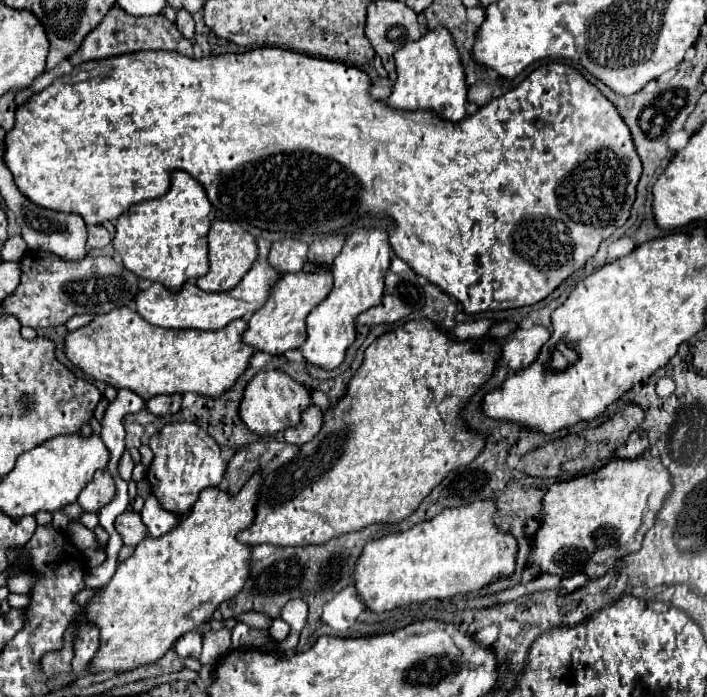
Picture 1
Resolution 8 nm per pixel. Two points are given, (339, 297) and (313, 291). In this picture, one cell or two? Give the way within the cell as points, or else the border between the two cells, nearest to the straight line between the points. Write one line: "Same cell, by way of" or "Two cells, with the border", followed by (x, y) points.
Two cells, with the border (300, 348), (307, 338), (306, 318), (308, 314), (316, 306), (319, 306), (332, 291), (334, 279), (331, 267)

